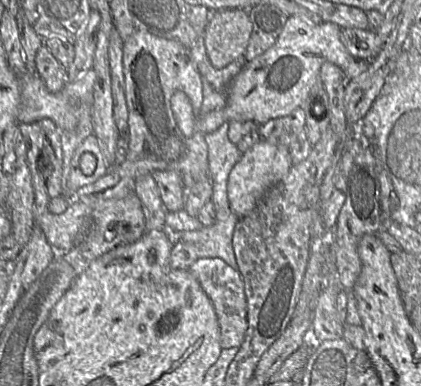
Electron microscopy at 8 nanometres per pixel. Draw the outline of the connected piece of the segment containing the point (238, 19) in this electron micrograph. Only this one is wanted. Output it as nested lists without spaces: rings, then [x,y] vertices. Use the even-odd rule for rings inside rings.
[[[227,8],[214,12],[202,38],[209,63],[221,69],[243,59],[252,29],[245,9]]]

